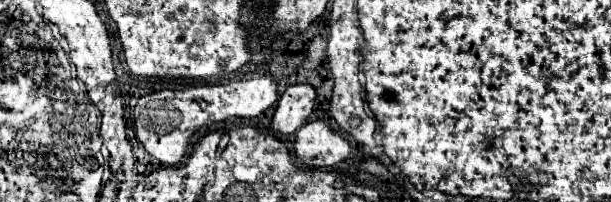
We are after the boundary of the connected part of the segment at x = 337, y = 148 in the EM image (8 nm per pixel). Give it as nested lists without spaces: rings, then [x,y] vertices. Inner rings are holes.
[[[324,121],[306,123],[296,131],[296,155],[310,167],[332,167],[352,153],[352,145]]]

